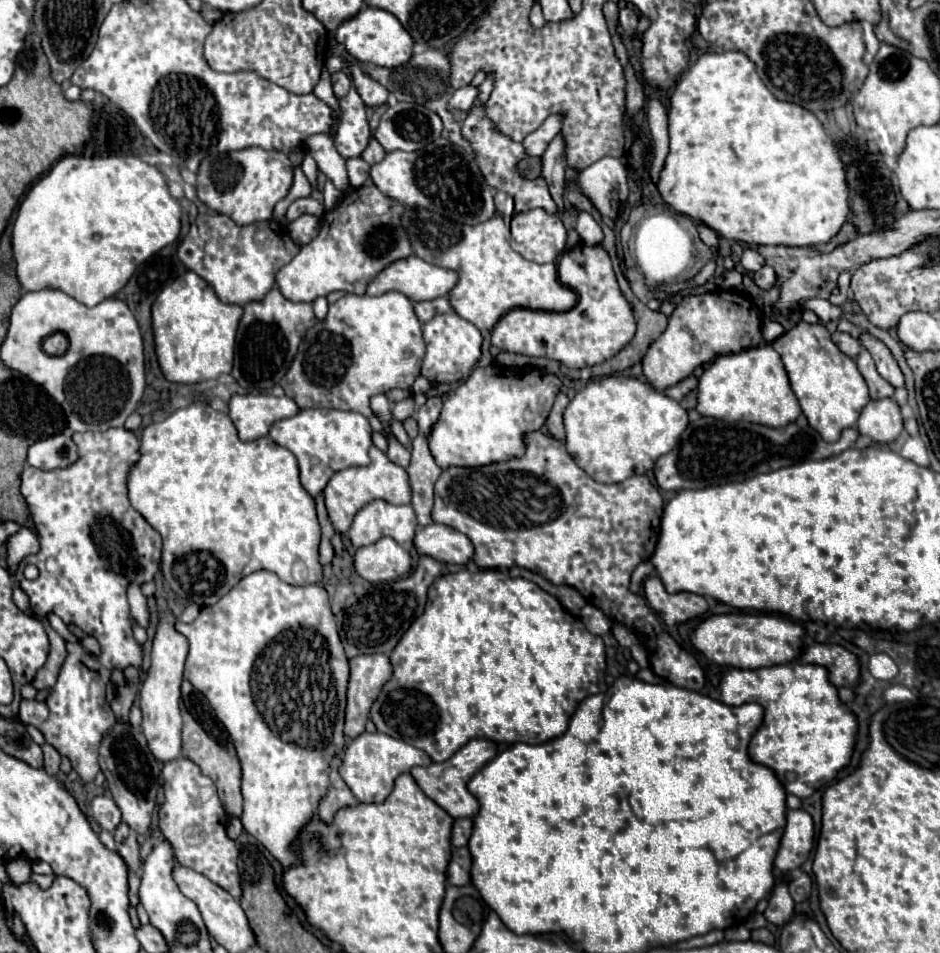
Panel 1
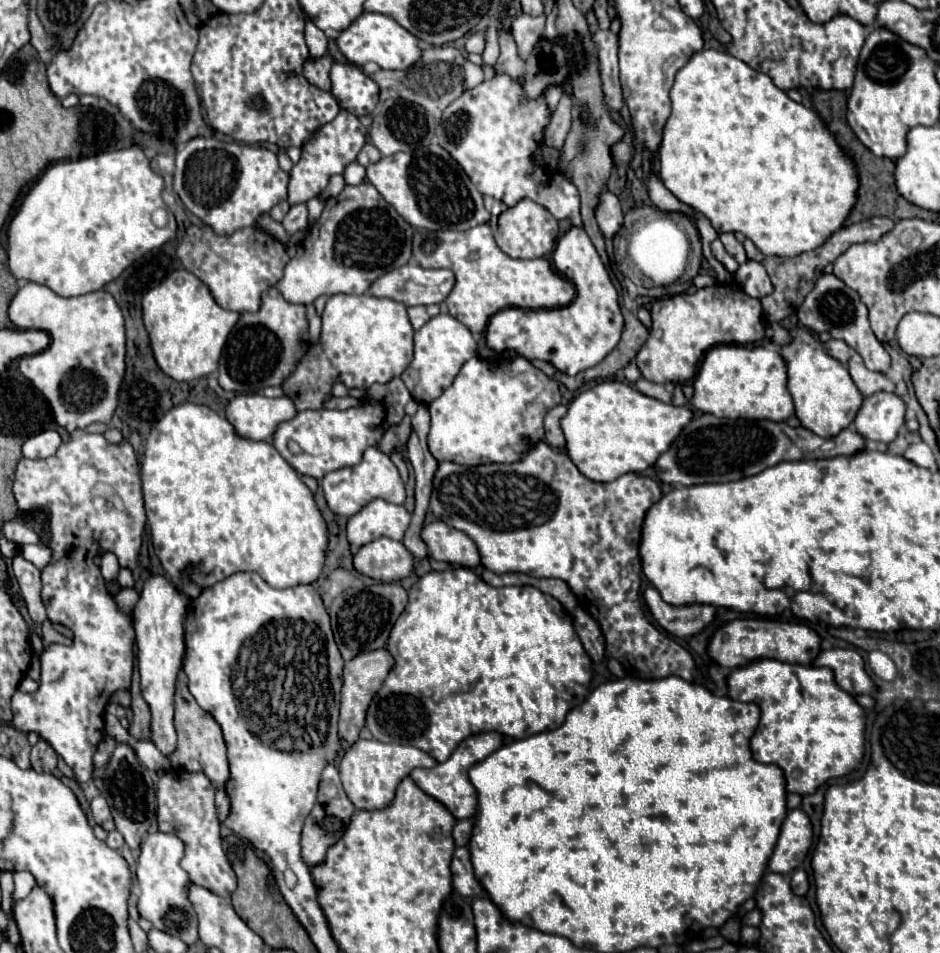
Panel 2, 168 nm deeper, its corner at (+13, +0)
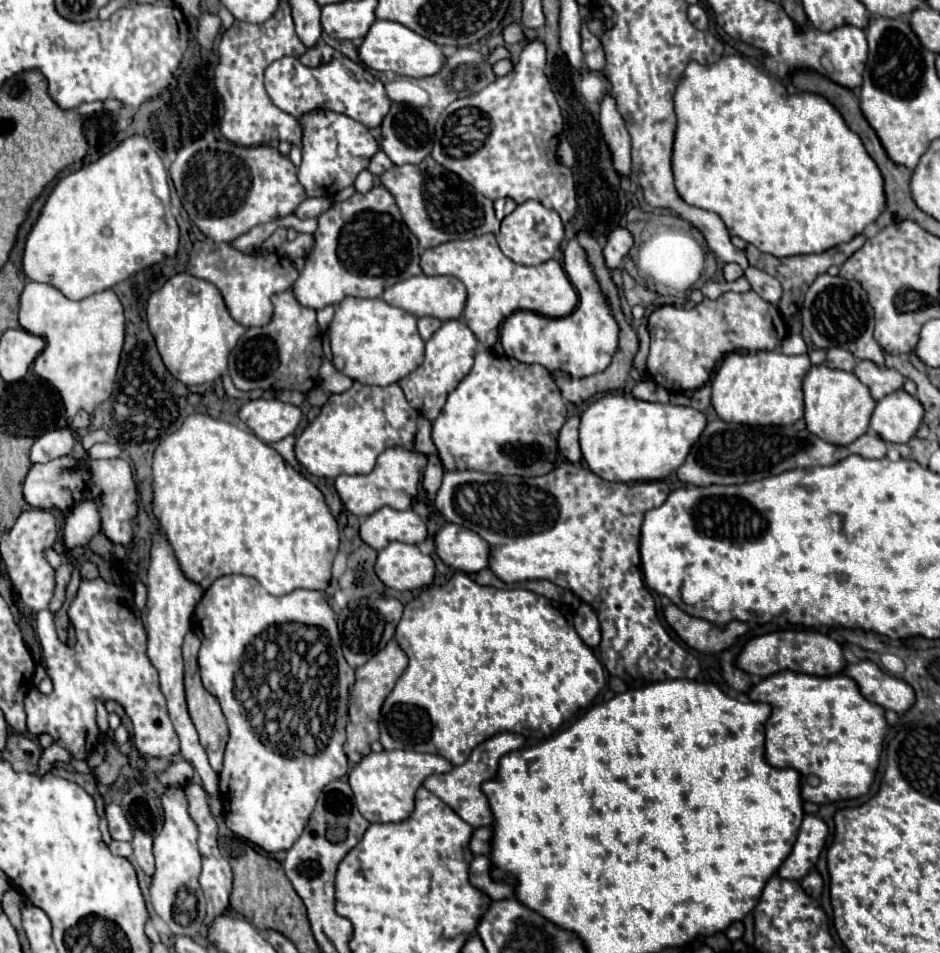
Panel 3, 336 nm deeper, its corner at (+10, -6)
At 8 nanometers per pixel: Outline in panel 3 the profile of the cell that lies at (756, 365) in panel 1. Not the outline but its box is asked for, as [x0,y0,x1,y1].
[711,350,811,426]

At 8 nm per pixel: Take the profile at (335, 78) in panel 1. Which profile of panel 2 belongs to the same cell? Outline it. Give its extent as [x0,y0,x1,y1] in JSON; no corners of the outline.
[304,54,332,90]

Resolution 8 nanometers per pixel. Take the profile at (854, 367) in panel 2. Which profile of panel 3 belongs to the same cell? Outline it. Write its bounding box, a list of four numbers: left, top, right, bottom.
[853,362,905,400]

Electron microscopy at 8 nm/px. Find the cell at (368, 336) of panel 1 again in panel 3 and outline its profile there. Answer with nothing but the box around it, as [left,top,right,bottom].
[329,298,425,386]

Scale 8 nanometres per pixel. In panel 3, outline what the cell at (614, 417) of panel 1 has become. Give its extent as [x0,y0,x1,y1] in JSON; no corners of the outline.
[579,394,705,482]

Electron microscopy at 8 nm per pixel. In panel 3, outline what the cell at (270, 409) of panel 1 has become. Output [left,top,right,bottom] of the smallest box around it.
[239,400,301,444]

